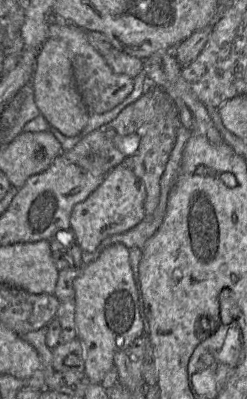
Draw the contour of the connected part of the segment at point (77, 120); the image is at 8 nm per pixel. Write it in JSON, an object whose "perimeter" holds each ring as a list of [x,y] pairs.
{"perimeter":[[[48,38],[45,41],[38,53],[30,84],[40,114],[50,126],[67,137],[80,134],[87,125],[91,113],[77,90],[69,51],[63,41],[56,38]]]}

